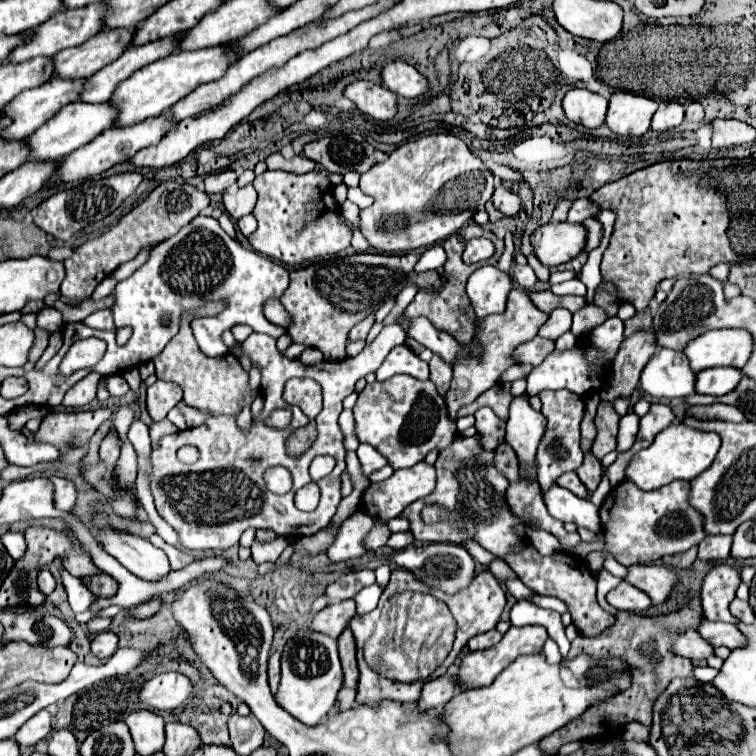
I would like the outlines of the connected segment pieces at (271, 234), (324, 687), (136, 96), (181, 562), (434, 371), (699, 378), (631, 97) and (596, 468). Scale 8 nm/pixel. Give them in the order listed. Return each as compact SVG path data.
M265 171L255 177L253 187L257 189L257 195L259 195L257 205L253 209L253 215L259 225L257 225L257 231L249 235L249 243L257 253L267 255L275 261L281 261L285 265L301 265L303 261L327 259L349 247L351 231L339 221L341 207L333 199L331 185L327 181L327 171L309 173L309 175L293 175L287 171Z
M307 627L299 629L285 645L281 657L281 683L275 701L305 725L317 725L335 705L343 683L343 671L337 655L337 641L327 635L317 635Z
M229 43L229 45L195 49L195 51L177 51L165 59L159 59L159 61L139 69L137 73L133 73L127 81L123 81L117 87L117 91L111 99L111 103L119 109L119 117L117 117L115 125L131 125L141 119L161 115L163 111L173 107L173 103L177 103L179 99L189 95L197 85L219 79L227 71L227 67L237 63L241 57L243 55L235 53Z
M157 535L155 537L151 537L149 539L155 547L161 547L165 553L167 553L167 557L169 557L169 563L171 563L171 569L181 569L181 567L185 567L185 565L189 565L191 561L195 561L195 557L193 555L185 555L183 551L179 551L177 547L171 547L171 545L167 545L165 541L161 541Z
M433 355L433 359L429 361L429 367L431 367L431 381L435 383L437 391L441 395L445 395L445 391L449 389L449 383L451 383L451 377L453 377L453 369L437 355Z
M713 367L709 371L699 371L695 375L695 393L703 395L725 395L737 387L741 381L741 371L733 367Z
M615 91L609 97L607 125L619 135L645 135L651 127L651 117L659 103L645 95Z
M585 455L585 461L577 469L577 475L583 481L583 485L589 489L589 495L587 495L587 499L589 499L593 495L593 491L597 489L599 481L601 481L601 463L599 463L599 459L593 457L593 455Z

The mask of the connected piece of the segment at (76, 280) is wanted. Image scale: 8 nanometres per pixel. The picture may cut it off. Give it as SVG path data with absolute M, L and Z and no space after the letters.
M179 181L161 183L147 195L147 199L141 205L137 205L127 215L123 215L115 227L111 227L101 237L85 241L81 247L77 247L73 251L73 255L69 259L63 261L65 279L61 283L61 295L69 297L77 303L91 297L95 285L101 283L107 275L111 275L121 263L133 259L141 247L157 245L165 239L169 239L181 227L185 227L189 221L193 221L207 205L209 205L207 193L197 191L189 183L179 183Z

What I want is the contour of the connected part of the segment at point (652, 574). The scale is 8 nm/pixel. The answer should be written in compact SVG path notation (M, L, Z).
M637 563L637 565L629 567L627 571L629 573L627 573L625 581L635 585L637 589L645 591L651 597L653 605L661 605L669 597L671 589L675 587L675 581L677 581L677 575L669 567Z

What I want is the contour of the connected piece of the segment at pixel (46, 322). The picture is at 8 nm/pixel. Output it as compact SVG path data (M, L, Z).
M43 309L37 313L37 327L45 329L47 333L55 333L59 331L63 325L61 313L57 309Z

